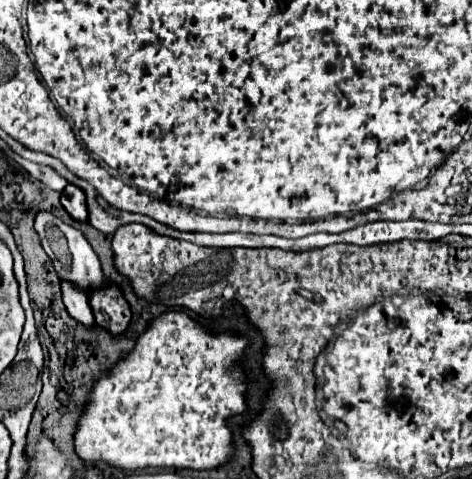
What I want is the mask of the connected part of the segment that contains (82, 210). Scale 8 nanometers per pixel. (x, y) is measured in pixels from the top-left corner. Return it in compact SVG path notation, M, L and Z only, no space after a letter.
M67 185L61 195L61 205L75 221L87 221L89 213L87 213L87 203L85 203L85 193L79 187Z

